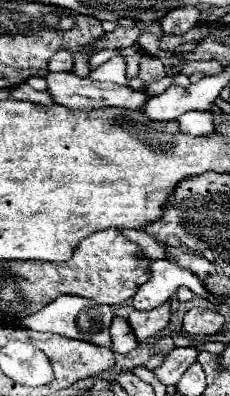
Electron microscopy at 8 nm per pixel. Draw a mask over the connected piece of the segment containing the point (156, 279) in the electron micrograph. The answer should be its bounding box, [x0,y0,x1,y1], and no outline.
[132,260,208,310]

